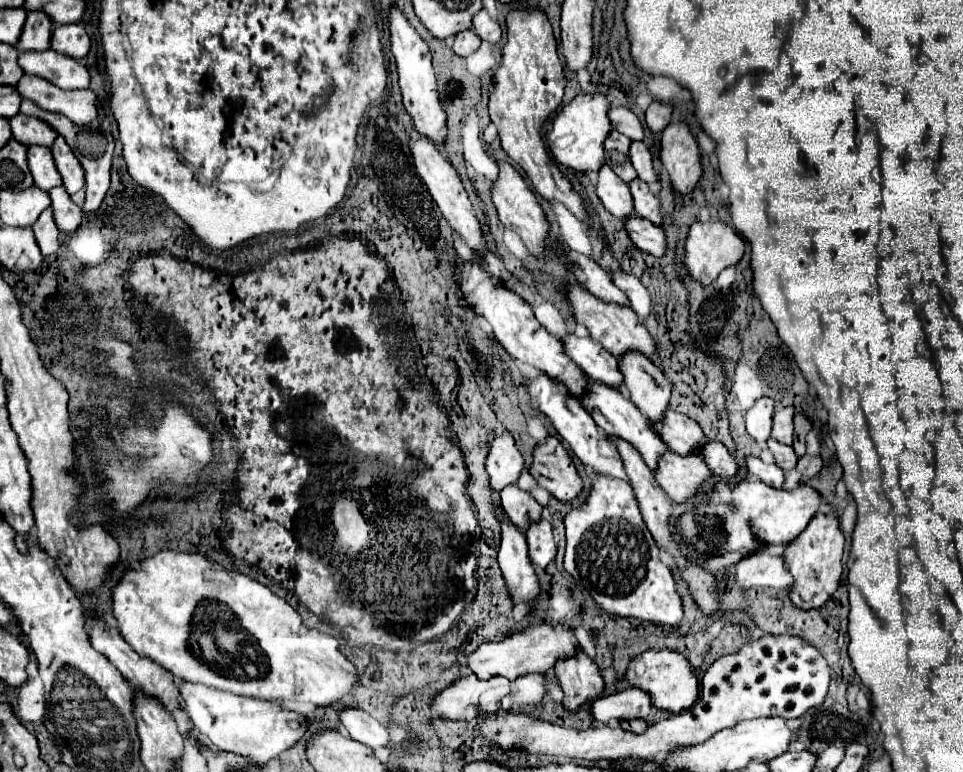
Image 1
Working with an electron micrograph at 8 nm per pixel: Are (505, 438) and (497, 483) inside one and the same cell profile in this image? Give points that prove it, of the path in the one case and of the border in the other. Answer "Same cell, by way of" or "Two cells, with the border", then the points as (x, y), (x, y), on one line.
Same cell, by way of (500, 477)

